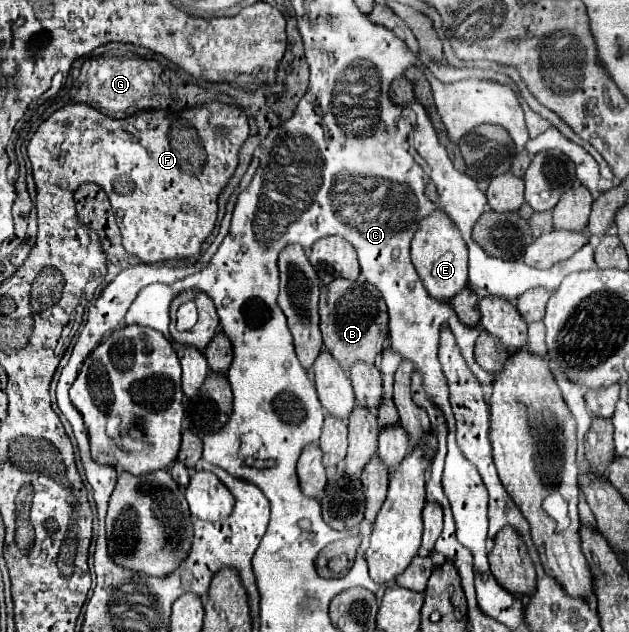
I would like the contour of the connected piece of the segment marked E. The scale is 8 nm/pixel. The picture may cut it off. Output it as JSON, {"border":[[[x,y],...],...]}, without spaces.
{"border":[[[442,209],[432,211],[420,221],[420,227],[412,239],[412,263],[424,281],[428,293],[440,301],[452,299],[460,293],[468,281],[468,249],[458,227]]]}

